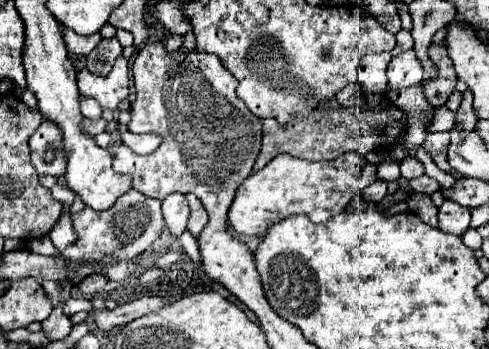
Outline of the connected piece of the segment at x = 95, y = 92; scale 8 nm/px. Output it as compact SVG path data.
M118 56L112 72L106 78L94 76L88 68L78 70L78 88L86 98L94 98L102 108L116 110L118 102L130 96L130 78L128 78L128 60Z

